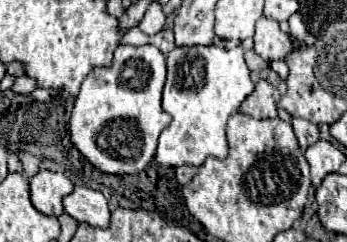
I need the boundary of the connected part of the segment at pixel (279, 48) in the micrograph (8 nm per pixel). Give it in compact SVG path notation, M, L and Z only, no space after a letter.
M262 16L255 26L254 51L266 61L284 61L294 51L294 43L290 35L280 29L279 23Z

